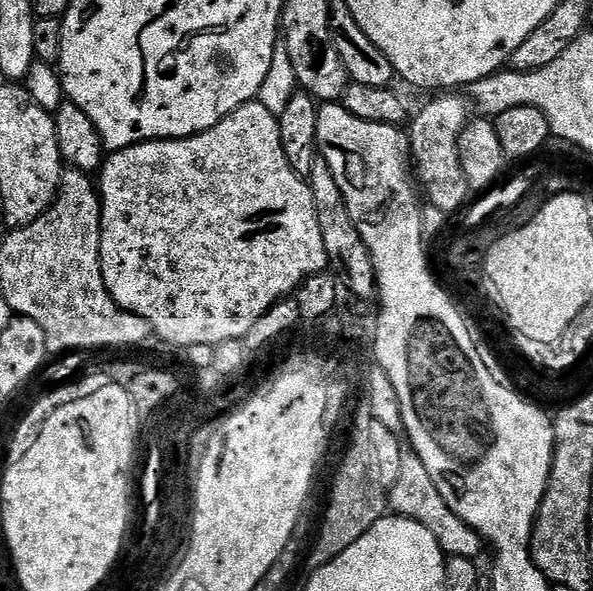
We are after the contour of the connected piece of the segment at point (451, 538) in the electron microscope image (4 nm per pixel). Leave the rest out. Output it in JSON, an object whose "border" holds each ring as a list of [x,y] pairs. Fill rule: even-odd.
{"border":[[[409,446],[403,447],[400,454],[400,478],[396,478],[396,482],[388,490],[388,504],[397,515],[420,522],[424,530],[429,530],[446,556],[463,556],[474,560],[484,549],[482,537],[450,509],[444,498],[440,498],[440,490],[436,490],[432,474],[428,474],[424,462],[420,462],[420,458]]]}

